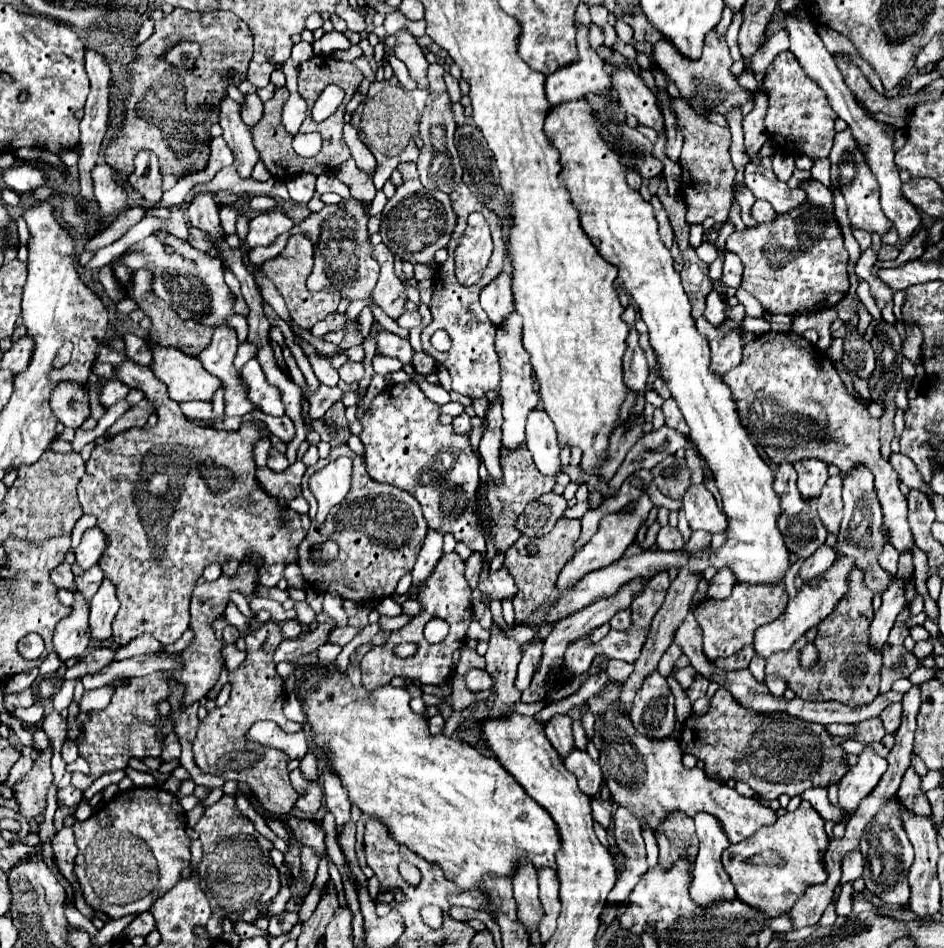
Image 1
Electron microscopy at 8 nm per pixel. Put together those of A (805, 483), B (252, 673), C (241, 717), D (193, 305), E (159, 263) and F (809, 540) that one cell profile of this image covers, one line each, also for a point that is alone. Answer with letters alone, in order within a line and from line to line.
A
B C
D E
F

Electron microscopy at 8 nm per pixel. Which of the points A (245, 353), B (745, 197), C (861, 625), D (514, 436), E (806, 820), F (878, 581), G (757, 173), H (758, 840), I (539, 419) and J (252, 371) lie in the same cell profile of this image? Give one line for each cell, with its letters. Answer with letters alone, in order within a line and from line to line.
A
B
C
D
E H
F
G
I
J

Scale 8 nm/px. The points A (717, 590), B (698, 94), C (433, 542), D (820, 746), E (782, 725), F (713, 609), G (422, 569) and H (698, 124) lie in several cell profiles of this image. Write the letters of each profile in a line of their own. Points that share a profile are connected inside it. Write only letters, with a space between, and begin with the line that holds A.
A
B
C G
D E
F
H

